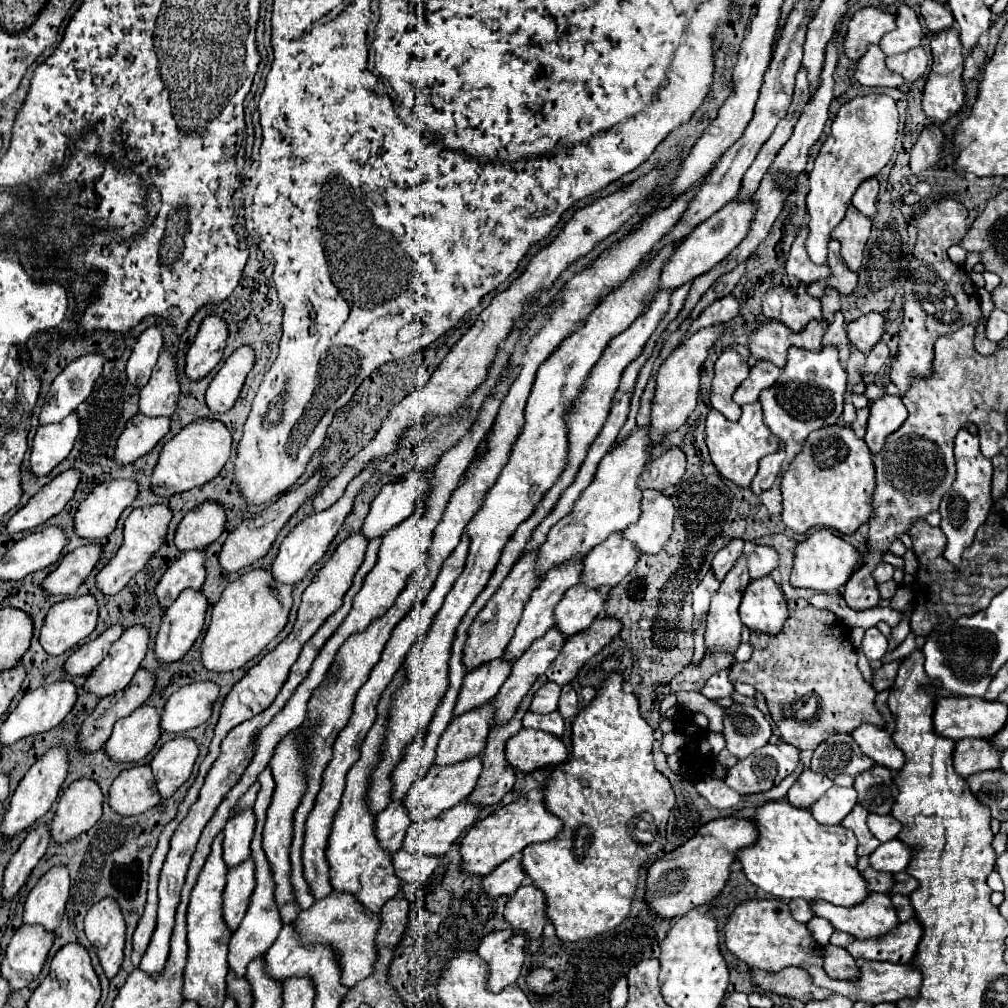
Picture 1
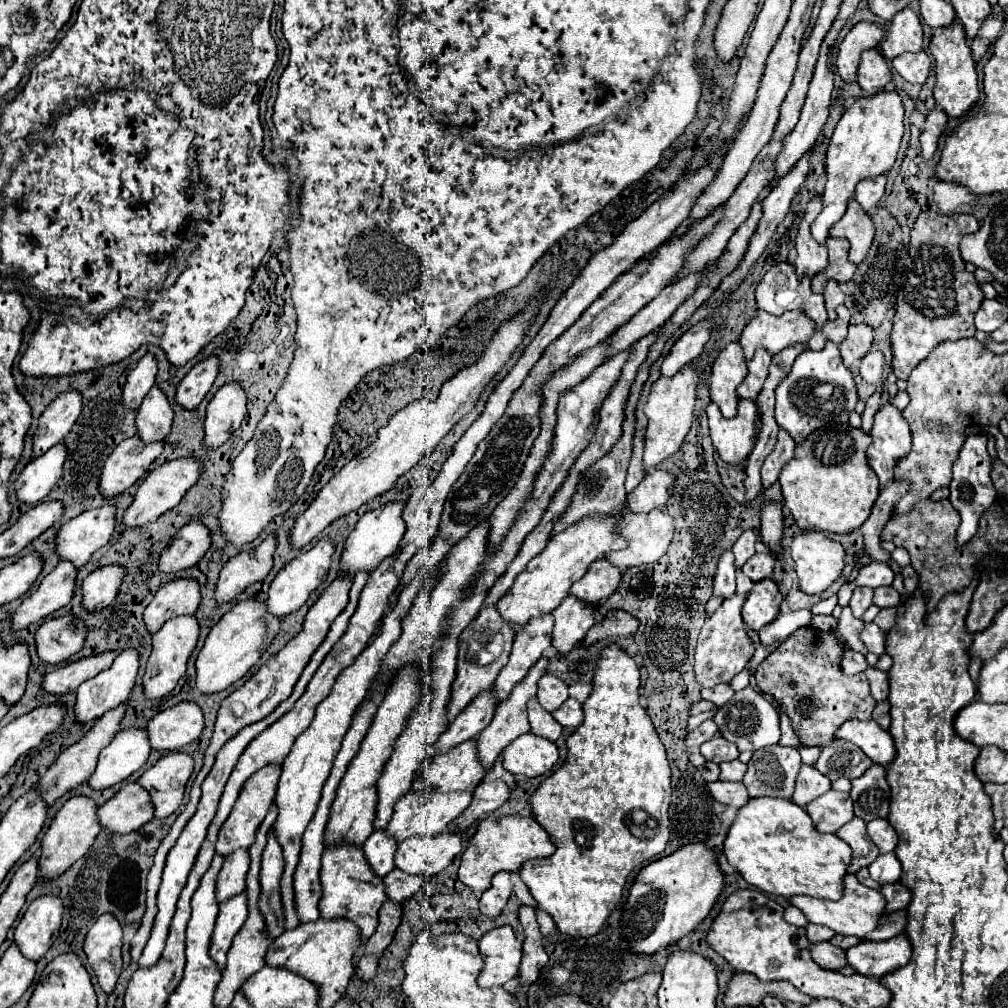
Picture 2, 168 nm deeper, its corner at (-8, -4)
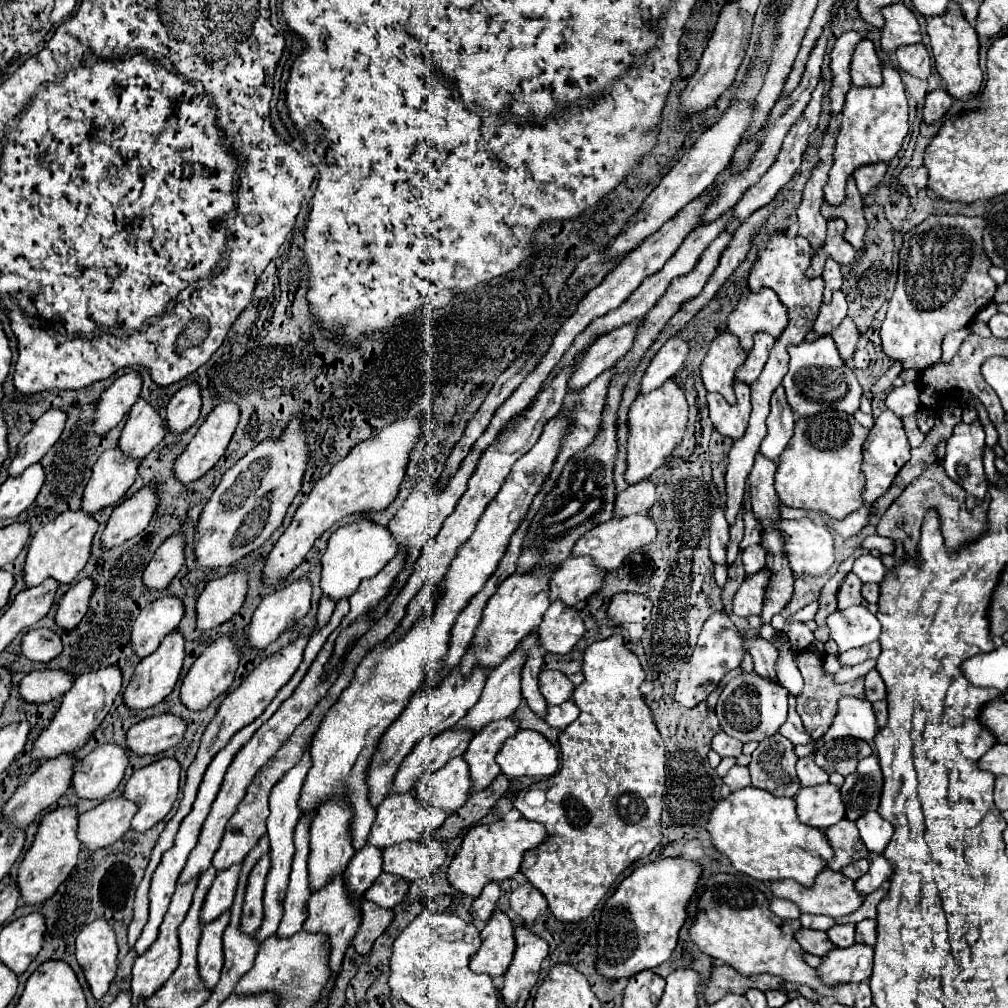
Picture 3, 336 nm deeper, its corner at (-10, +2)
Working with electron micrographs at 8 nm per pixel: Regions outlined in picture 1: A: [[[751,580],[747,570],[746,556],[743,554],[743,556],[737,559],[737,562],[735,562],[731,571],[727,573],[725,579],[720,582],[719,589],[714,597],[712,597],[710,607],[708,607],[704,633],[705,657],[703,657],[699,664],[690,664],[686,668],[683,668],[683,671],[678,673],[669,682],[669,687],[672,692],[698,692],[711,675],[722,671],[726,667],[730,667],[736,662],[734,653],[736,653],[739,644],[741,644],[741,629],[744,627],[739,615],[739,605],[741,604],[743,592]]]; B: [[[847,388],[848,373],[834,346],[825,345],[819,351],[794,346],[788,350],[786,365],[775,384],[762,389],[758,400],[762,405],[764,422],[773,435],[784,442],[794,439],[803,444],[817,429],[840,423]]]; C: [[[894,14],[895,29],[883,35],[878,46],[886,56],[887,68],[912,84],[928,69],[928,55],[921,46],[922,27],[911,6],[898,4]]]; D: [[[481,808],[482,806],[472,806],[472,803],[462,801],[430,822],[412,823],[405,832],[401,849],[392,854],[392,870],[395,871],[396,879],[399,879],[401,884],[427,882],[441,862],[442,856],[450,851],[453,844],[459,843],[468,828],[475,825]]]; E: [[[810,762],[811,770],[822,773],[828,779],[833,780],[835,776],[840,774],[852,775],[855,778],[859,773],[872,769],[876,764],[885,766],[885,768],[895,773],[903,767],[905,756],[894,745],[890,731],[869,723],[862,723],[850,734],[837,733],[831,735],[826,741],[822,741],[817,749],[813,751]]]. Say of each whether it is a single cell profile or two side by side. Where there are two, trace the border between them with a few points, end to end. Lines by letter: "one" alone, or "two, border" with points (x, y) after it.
A: two, border (706, 654), (724, 651), (733, 655)
B: one
C: two, border (920, 46), (913, 46), (903, 52), (886, 56)
D: two, border (401, 849), (403, 848), (408, 853), (440, 858)
E: two, border (850, 734), (858, 747), (875, 764)

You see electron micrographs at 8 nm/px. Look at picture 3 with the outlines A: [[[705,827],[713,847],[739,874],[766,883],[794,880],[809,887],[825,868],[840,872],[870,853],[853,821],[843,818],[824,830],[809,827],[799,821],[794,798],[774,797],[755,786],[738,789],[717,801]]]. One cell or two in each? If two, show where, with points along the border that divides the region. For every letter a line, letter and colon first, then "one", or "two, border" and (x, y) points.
A: two, border (824, 830), (824, 836), (832, 848), (832, 856), (825, 863), (826, 867)

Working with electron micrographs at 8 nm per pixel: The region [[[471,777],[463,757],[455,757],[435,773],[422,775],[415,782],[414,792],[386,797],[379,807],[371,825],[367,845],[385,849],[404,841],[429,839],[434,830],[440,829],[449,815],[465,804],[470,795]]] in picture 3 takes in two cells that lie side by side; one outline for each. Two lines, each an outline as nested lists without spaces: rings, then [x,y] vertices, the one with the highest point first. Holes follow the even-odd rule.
[[[455,757],[435,773],[422,775],[415,782],[418,803],[428,808],[453,813],[465,804],[470,795],[471,777],[463,757]]]
[[[414,792],[386,797],[376,810],[375,821],[371,825],[371,831],[366,844],[381,850],[397,843],[403,843],[404,841],[429,839],[431,833],[434,830],[440,829],[445,819],[450,815],[445,810],[420,805]]]

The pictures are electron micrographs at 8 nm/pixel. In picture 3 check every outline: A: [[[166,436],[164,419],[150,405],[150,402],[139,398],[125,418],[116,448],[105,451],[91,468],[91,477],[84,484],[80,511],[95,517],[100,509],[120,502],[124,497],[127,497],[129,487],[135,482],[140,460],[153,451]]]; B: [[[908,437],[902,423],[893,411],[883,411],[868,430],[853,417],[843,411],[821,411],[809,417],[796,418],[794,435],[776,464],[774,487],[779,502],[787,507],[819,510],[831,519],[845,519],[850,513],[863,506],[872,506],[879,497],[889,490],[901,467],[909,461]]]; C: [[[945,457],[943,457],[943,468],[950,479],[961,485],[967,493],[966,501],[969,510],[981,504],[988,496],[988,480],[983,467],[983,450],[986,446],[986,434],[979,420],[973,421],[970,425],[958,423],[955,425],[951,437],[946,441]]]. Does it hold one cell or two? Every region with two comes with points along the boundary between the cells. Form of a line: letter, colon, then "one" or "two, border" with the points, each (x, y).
A: two, border (116, 448), (130, 458), (139, 460)
B: two, border (869, 430), (861, 447), (860, 464), (864, 476), (861, 497), (865, 505)
C: one

